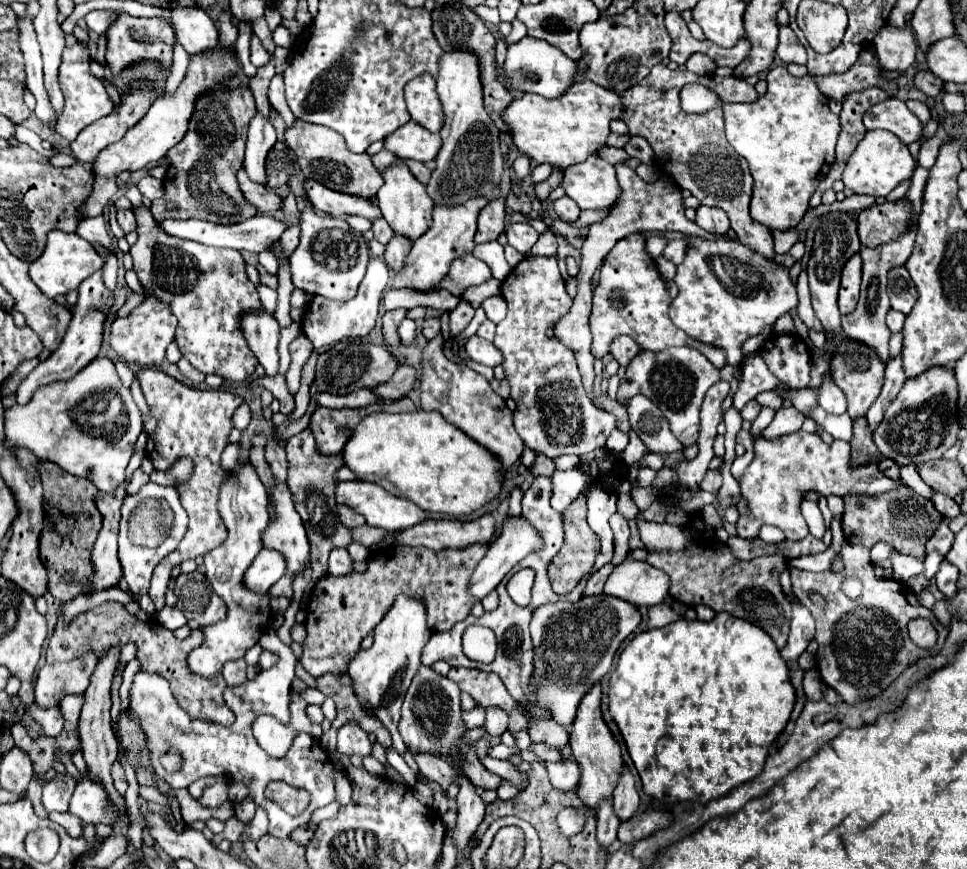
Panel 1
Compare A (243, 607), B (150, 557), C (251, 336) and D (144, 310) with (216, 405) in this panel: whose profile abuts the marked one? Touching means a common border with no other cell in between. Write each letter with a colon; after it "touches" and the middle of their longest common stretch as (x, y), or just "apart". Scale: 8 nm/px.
A: touches (220, 516)
B: touches (179, 541)
C: apart
D: touches (147, 367)

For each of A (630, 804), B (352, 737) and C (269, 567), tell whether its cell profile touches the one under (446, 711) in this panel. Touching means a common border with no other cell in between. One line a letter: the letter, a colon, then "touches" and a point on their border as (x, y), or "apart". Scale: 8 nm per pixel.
A: apart
B: apart
C: apart

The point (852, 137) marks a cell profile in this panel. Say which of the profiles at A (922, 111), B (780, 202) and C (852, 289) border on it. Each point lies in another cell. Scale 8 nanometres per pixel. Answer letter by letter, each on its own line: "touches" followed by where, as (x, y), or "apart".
A: apart
B: touches (838, 136)
C: apart

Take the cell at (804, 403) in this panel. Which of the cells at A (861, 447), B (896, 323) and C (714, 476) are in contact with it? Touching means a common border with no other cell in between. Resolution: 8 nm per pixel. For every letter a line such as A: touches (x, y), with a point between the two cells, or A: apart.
A: apart
B: apart
C: apart

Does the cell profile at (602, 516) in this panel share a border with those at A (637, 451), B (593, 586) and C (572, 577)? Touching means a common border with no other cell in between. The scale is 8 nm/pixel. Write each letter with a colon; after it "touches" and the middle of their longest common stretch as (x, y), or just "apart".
A: apart
B: touches (601, 567)
C: touches (592, 530)

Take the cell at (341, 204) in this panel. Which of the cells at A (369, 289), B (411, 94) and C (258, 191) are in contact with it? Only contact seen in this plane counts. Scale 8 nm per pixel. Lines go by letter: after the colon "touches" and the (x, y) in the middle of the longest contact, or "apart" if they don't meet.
A: apart
B: apart
C: apart

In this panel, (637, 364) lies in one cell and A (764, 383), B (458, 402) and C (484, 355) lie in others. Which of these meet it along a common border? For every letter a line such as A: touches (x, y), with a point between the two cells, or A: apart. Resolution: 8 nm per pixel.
A: touches (740, 380)
B: apart
C: apart

